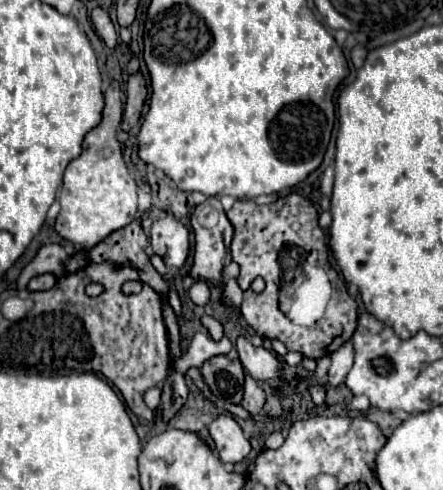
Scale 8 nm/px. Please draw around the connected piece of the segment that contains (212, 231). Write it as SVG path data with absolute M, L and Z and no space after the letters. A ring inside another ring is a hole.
M210 196L206 198L204 204L196 206L192 212L190 224L194 230L194 238L196 238L196 254L194 254L194 266L190 274L198 278L208 278L212 282L222 282L222 268L232 260L230 250L226 246L226 240L232 240L232 226L226 218L226 212L220 206L220 200ZM206 206L218 208L220 220L214 228L204 228L198 222L198 214Z

